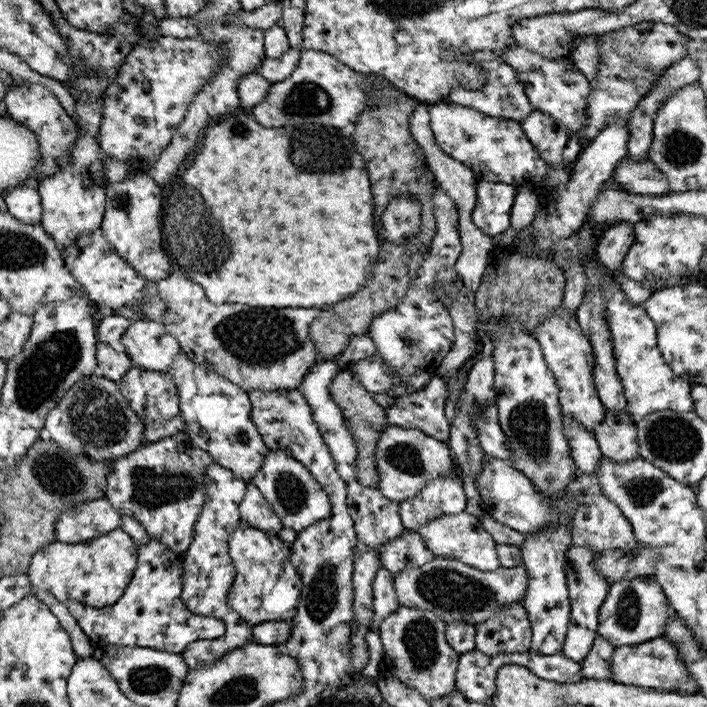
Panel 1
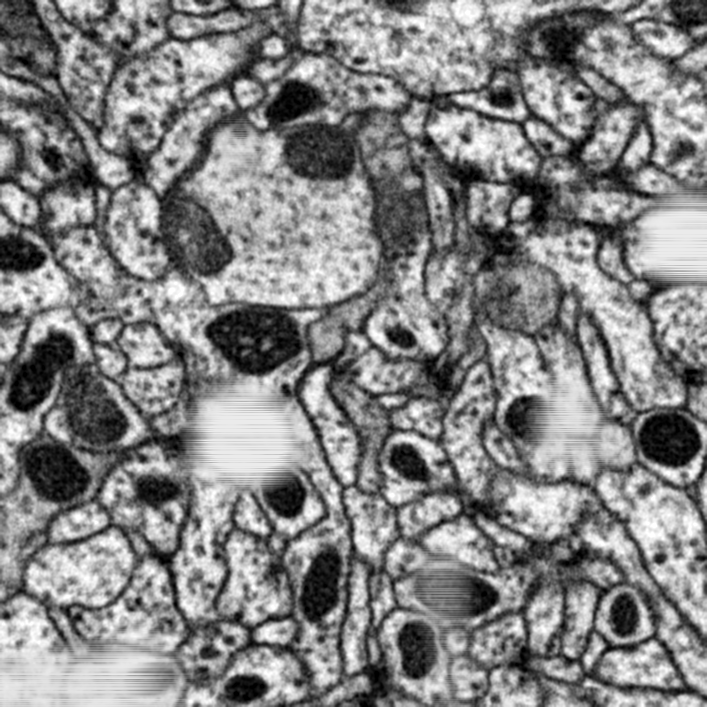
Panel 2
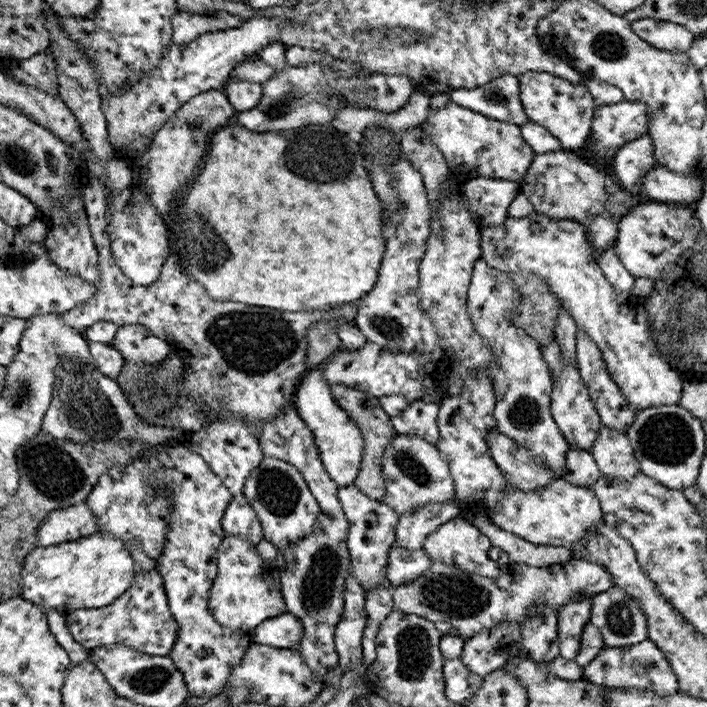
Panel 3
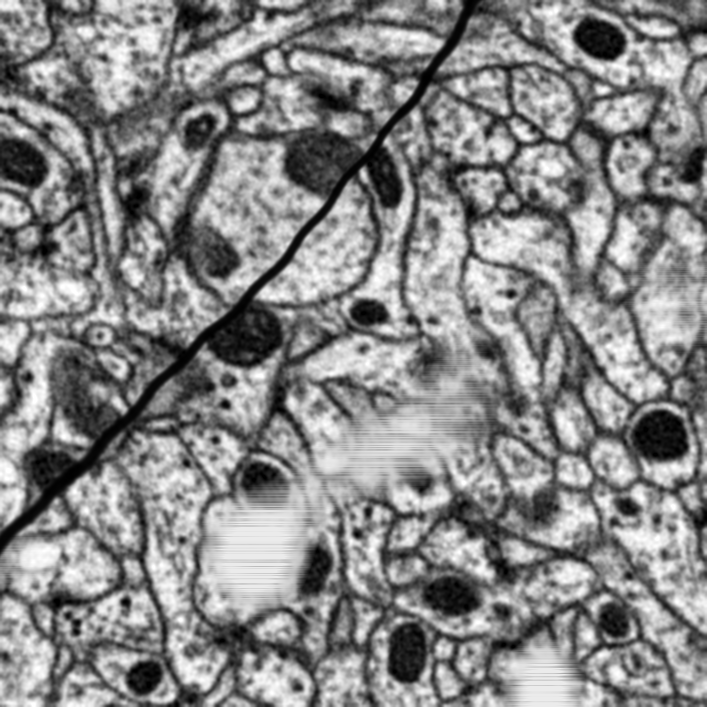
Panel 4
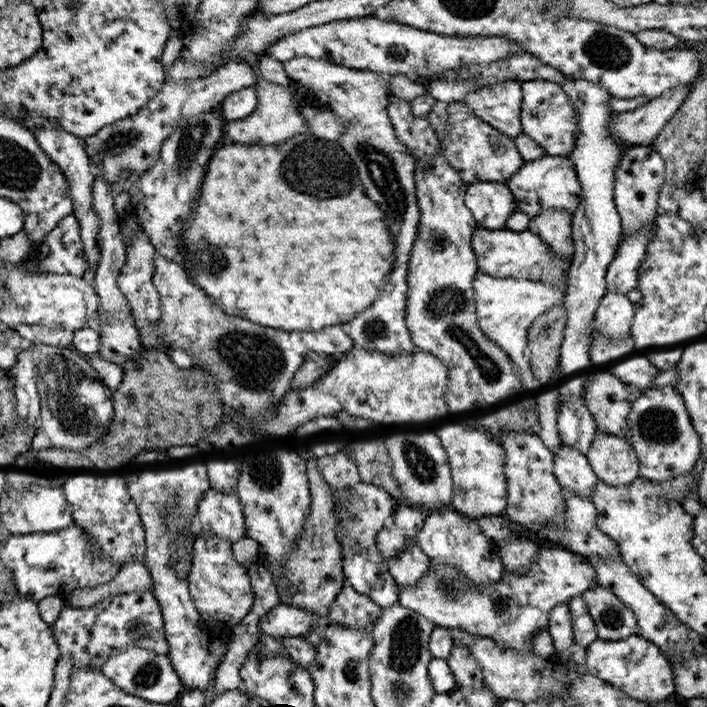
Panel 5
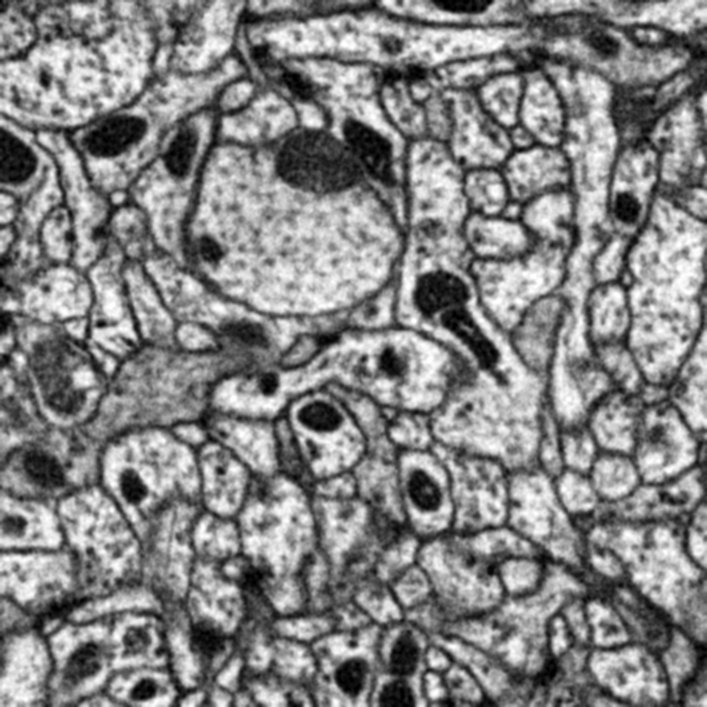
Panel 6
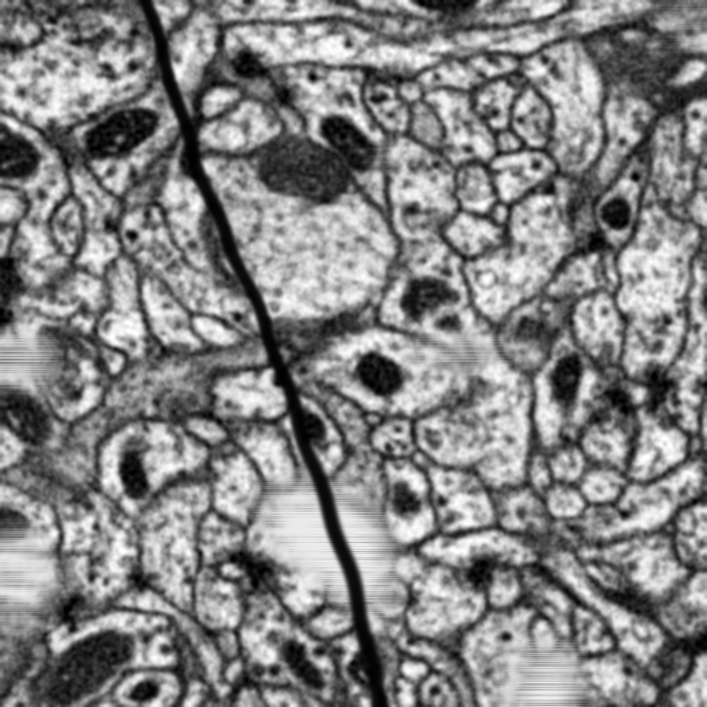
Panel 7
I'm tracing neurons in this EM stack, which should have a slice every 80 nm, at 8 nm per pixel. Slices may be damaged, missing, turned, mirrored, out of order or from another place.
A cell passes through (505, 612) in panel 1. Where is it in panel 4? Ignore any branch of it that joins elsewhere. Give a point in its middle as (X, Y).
(471, 662)

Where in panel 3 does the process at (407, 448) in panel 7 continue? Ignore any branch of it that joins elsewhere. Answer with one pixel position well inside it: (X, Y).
(421, 419)

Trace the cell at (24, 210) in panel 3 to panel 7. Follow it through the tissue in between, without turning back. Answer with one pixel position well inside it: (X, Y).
(0, 206)

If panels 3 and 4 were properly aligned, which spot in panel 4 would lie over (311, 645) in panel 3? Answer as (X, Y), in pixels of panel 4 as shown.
(307, 642)

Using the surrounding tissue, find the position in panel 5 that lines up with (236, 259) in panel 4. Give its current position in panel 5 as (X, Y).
(230, 264)

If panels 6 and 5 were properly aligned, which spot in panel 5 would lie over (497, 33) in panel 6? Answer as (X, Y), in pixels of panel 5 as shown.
(498, 41)

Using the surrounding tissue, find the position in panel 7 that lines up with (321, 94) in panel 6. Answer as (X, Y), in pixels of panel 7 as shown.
(308, 98)

